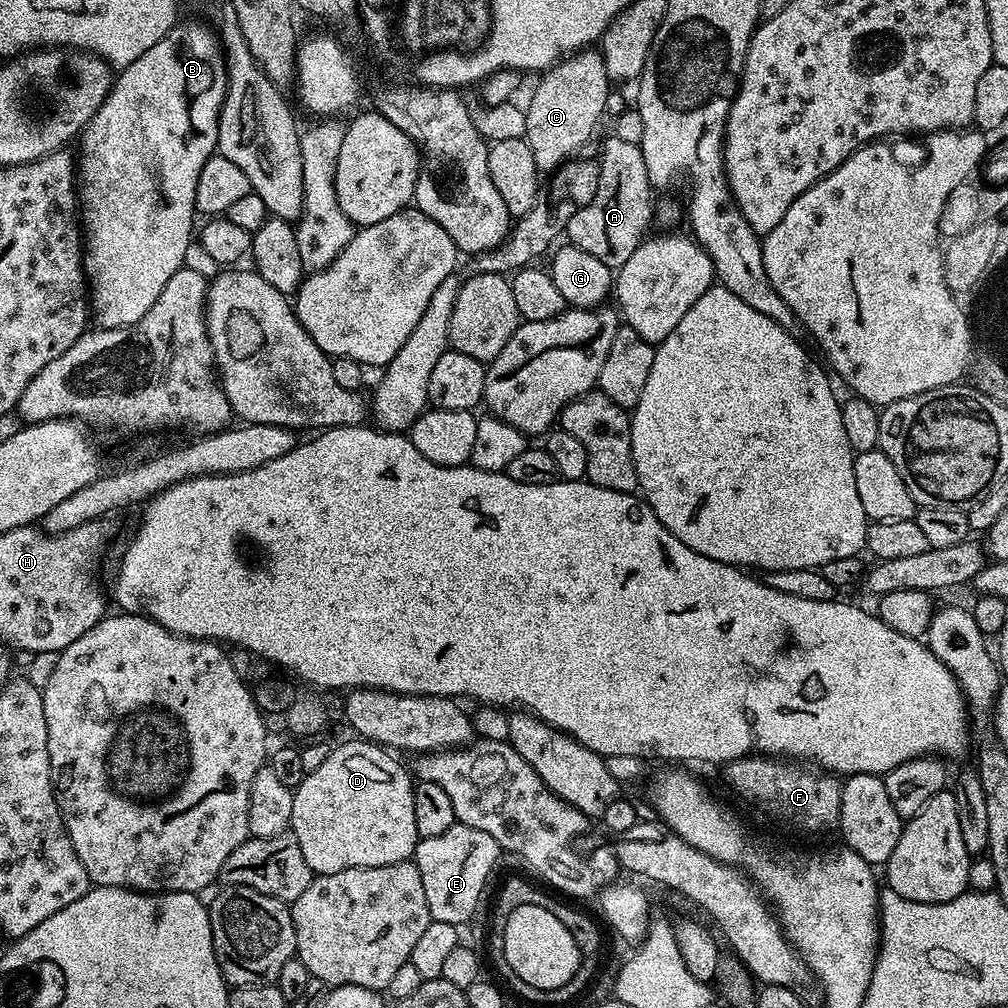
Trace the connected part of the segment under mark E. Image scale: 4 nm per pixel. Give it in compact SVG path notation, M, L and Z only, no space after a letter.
M457 822L446 830L446 834L434 834L434 838L423 838L417 843L414 862L418 866L418 874L422 874L422 886L426 889L426 906L430 906L433 920L450 922L463 926L476 912L480 899L484 896L484 887L502 857L502 849L490 834L482 834L482 830L474 830L474 826L466 826Z

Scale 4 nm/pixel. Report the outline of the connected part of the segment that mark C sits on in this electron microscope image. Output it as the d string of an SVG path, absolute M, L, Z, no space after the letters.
M581 50L565 55L564 59L552 65L537 80L540 81L537 82L528 104L526 103L524 139L528 141L530 150L534 154L537 168L541 173L552 174L565 161L572 160L579 153L576 151L595 134L596 127L599 126L600 119L604 116L604 107L608 104L610 81L606 74L604 57L596 50Z

